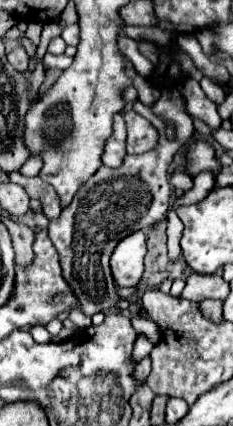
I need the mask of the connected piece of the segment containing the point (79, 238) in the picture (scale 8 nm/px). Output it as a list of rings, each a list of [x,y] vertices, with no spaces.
[[[163,90],[163,96],[153,108],[145,106],[141,100],[135,100],[133,110],[145,116],[157,128],[157,134],[159,134],[159,128],[165,128],[161,118],[173,120],[177,126],[177,138],[169,142],[165,138],[165,132],[161,132],[159,142],[153,150],[145,154],[125,156],[123,166],[119,168],[101,166],[97,174],[93,174],[91,180],[87,180],[77,190],[77,196],[73,198],[73,202],[65,206],[57,218],[49,220],[49,238],[53,240],[59,252],[63,276],[73,288],[81,310],[89,316],[111,308],[127,308],[127,302],[119,298],[115,282],[111,278],[109,256],[121,238],[161,222],[161,218],[169,210],[169,198],[171,198],[169,164],[175,152],[183,144],[187,144],[193,134],[191,116],[187,114],[185,100],[177,90],[173,92]]]

